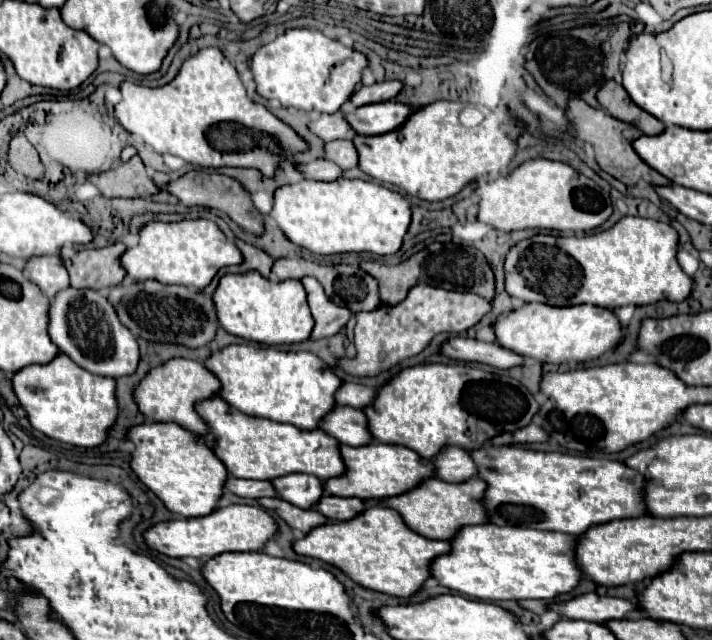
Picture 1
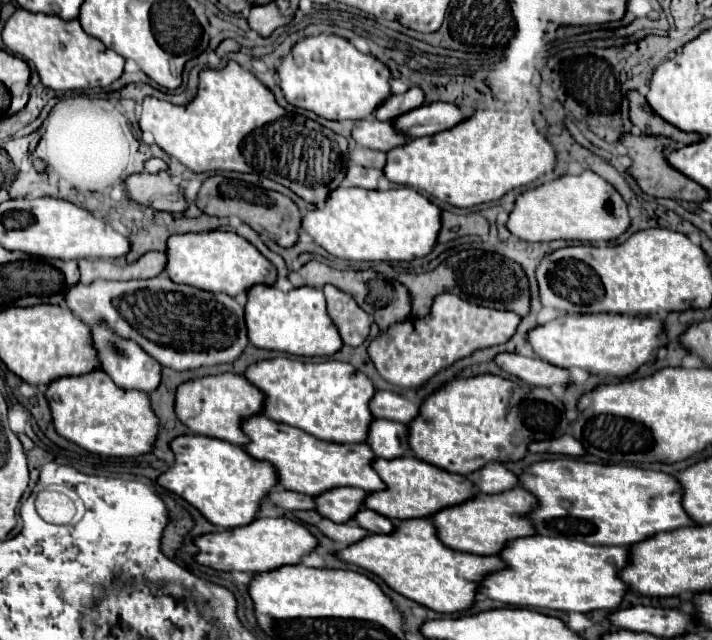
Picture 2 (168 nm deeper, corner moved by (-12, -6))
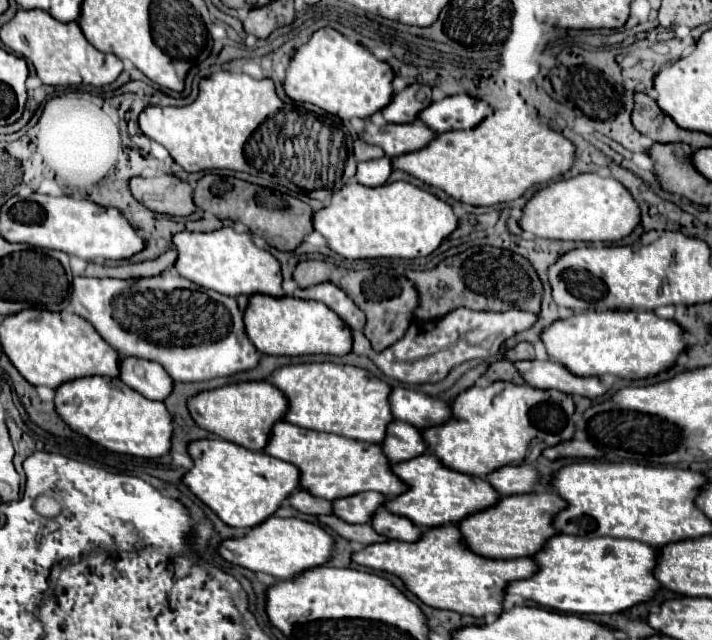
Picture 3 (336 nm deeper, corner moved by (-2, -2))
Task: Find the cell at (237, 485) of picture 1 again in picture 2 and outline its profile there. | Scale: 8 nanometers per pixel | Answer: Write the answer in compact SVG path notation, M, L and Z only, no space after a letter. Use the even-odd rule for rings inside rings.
M276 488L274 492L270 492L268 500L272 500L276 506L282 506L286 510L316 510L316 502L312 496L282 490L282 488Z

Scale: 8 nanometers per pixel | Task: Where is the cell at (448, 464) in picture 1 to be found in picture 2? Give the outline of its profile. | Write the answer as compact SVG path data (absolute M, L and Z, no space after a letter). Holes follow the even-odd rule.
M490 462L480 470L480 482L476 482L476 488L484 494L500 494L512 490L516 484L518 484L516 474L512 474L500 462Z

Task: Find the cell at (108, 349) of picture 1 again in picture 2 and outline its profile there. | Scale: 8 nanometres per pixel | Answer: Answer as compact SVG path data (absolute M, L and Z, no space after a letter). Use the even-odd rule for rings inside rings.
M94 326L92 338L98 350L98 358L102 362L102 370L112 376L116 386L122 386L126 390L142 390L142 392L154 392L160 386L162 366L152 356L148 356L144 350L140 350L136 342L128 342L112 334L112 330L108 330L106 326Z

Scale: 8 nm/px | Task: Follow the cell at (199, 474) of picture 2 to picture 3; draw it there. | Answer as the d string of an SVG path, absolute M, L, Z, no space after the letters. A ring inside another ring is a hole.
M202 438L198 442L190 442L188 454L194 466L182 476L182 482L228 526L252 528L258 522L264 522L276 512L280 502L298 488L300 472L296 466L264 452L246 450L222 438Z

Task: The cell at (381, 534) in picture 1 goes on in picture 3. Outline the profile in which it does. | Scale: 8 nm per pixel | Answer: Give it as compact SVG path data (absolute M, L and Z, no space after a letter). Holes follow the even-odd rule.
M452 524L434 526L422 532L420 542L388 540L370 544L360 552L354 552L352 560L360 566L398 576L414 596L432 608L454 610L458 614L470 614L476 618L486 614L500 614L506 584L510 580L530 578L530 574L536 570L536 564L532 558L494 560L478 556L458 542L460 538L460 530Z

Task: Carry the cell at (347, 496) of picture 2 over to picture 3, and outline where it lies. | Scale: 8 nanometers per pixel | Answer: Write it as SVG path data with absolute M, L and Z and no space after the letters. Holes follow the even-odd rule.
M378 492L352 494L350 498L338 498L338 502L332 502L332 514L350 524L366 524L384 502L386 496Z

